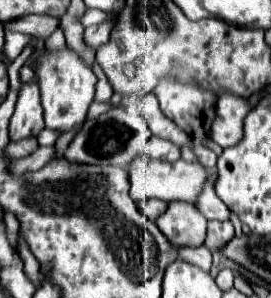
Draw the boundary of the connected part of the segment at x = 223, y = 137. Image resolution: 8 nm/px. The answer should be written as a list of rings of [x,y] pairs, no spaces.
[[[221,94],[217,102],[217,120],[213,122],[213,140],[227,148],[235,146],[243,138],[243,120],[245,114],[249,114],[253,106],[247,102],[247,98],[235,96],[235,94]]]

